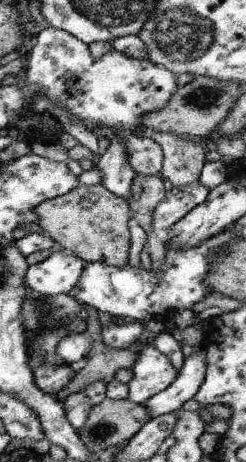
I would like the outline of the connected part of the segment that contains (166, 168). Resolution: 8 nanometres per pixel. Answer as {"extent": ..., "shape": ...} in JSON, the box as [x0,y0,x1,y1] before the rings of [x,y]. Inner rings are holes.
{"extent":[141,127,206,187],"shape":[[[146,127],[142,128],[141,134],[160,147],[162,166],[158,175],[168,180],[172,187],[198,181],[201,168],[206,162],[206,152],[199,144],[174,133],[154,132]]]}

